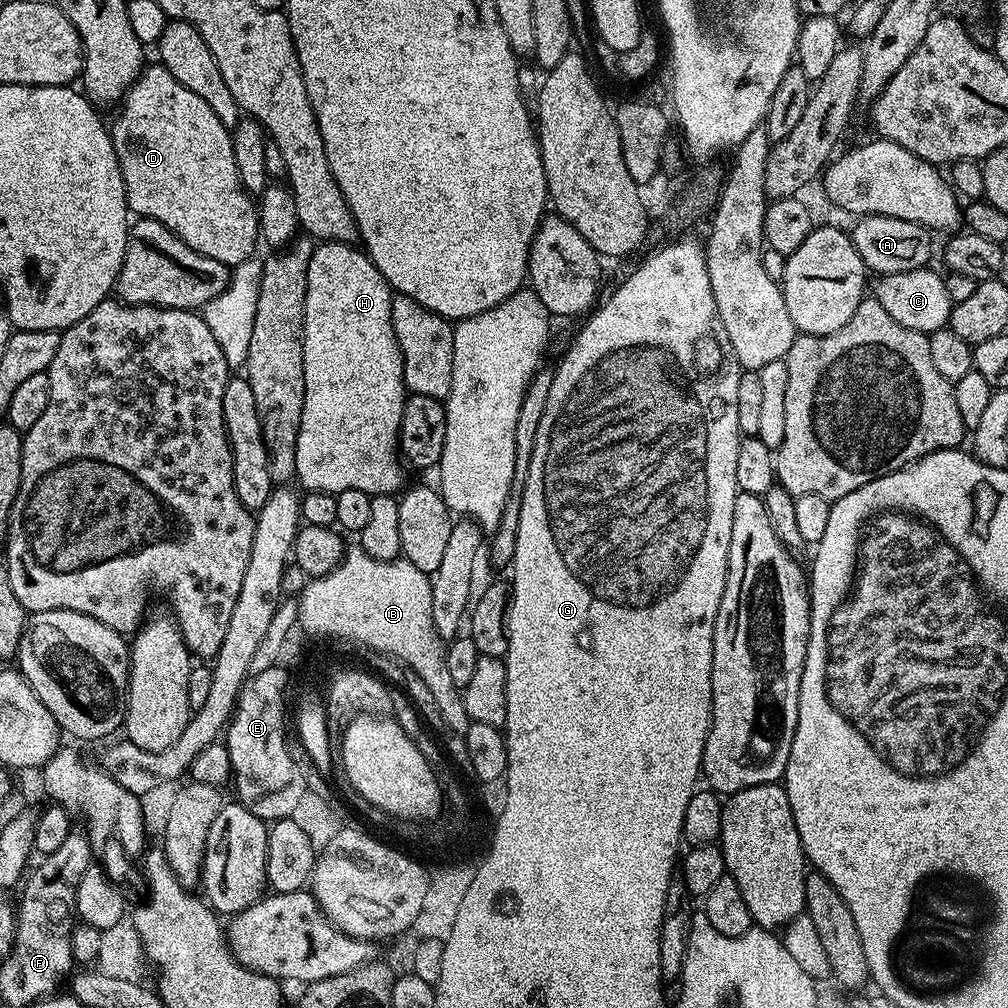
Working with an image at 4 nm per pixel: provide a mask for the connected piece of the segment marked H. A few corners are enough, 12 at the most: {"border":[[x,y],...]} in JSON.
{"border":[[317,243],[295,483],[405,487],[392,287]]}

